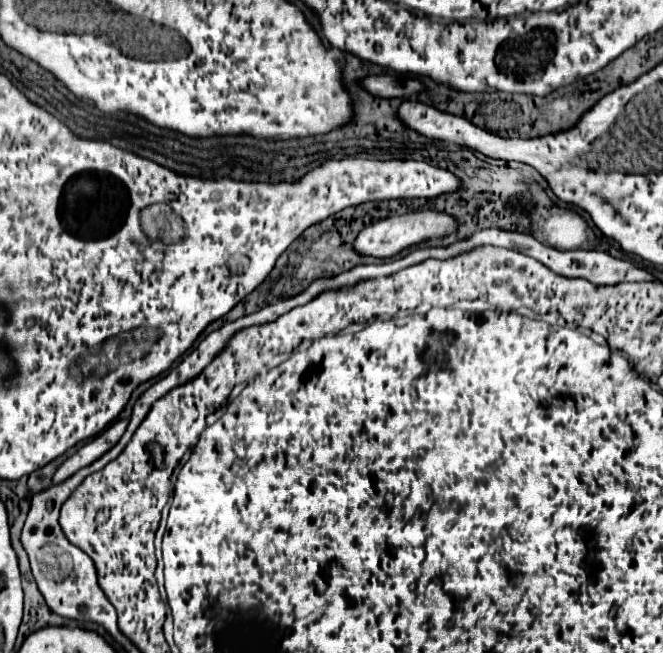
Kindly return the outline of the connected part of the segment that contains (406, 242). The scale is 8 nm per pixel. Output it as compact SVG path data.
M414 211L414 213L406 213L406 215L398 215L398 217L388 217L388 219L382 219L370 227L366 227L354 247L362 253L362 255L370 255L370 257L378 257L378 259L388 259L388 257L394 257L398 255L402 249L410 247L410 245L416 245L416 243L422 243L422 241L428 241L432 237L438 237L438 235L448 235L452 233L456 227L456 221L452 217L448 217L446 213L438 213L438 211Z

